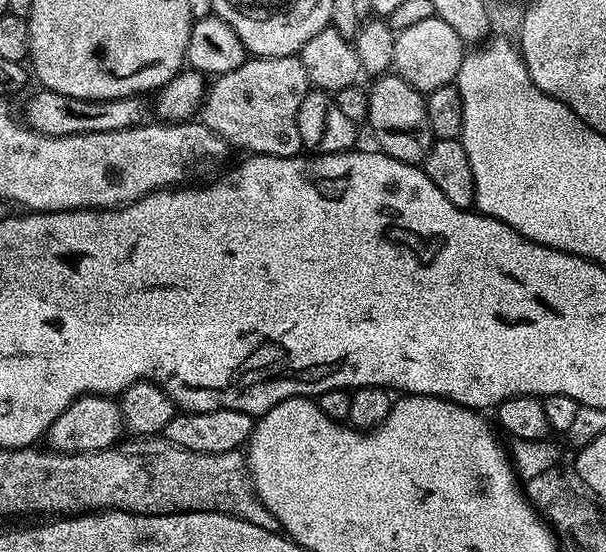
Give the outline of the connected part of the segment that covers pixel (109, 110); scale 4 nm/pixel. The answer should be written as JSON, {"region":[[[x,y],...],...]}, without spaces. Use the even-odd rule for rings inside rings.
{"region":[[[38,90],[26,104],[25,127],[42,136],[75,136],[97,132],[119,132],[125,128],[137,128],[143,123],[141,99],[129,96],[115,100],[85,100],[72,98],[59,92]]]}

